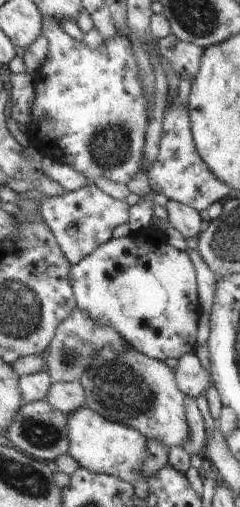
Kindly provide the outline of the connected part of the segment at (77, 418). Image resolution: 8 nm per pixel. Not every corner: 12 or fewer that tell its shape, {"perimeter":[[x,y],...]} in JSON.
{"perimeter":[[84,407],[66,417],[66,455],[133,489],[147,439]]}

